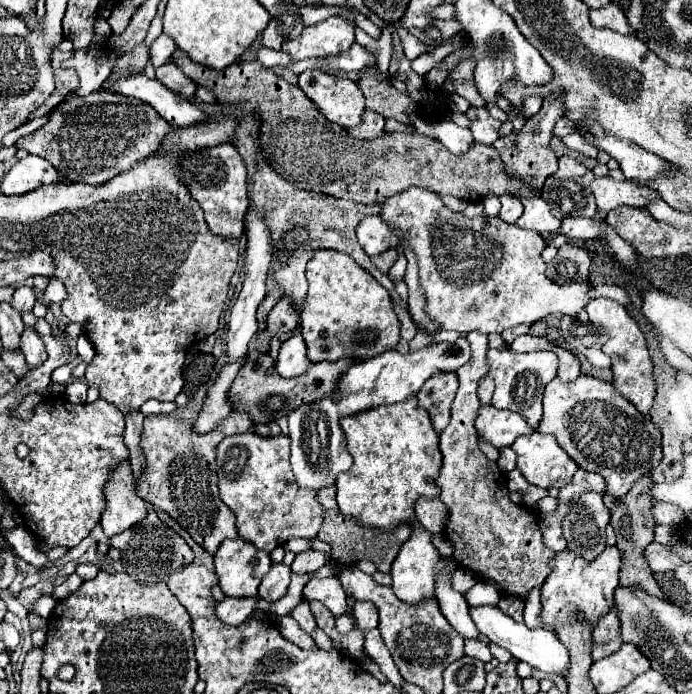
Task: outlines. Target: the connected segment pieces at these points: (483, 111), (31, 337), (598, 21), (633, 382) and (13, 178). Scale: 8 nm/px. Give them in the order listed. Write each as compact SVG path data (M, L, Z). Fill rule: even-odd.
M469 108L467 110L467 118L471 120L471 134L475 138L475 142L481 142L481 144L493 144L497 138L499 138L499 128L501 128L501 122L491 118L487 108Z
M25 326L21 334L21 352L25 354L29 366L41 366L47 360L45 342L41 336L37 336L37 330L33 326Z
M613 2L609 4L609 8L603 8L599 12L589 12L589 18L595 28L609 28L625 36L635 36L635 30L627 24L623 10Z
M595 298L585 306L585 310L589 314L589 322L593 324L593 328L601 336L605 336L603 352L611 354L615 358L613 360L615 390L619 394L623 394L631 404L635 404L635 408L641 410L641 414L649 414L649 410L653 406L653 398L655 398L655 382L653 382L653 364L649 358L649 350L647 350L641 328L627 314L627 310L611 298Z
M29 154L11 166L11 170L1 180L3 194L27 194L43 184L57 184L57 170L41 156Z

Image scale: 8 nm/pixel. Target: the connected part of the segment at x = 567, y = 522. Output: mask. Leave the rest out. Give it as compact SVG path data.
M589 490L583 492L581 496L575 496L577 500L571 502L571 510L567 512L561 528L563 528L563 536L567 540L567 548L577 552L579 556L583 556L585 560L593 560L603 548L605 548L605 526L609 524L609 510L603 504L603 494Z

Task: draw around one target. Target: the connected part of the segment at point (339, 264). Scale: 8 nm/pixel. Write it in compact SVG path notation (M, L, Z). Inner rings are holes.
M317 250L307 264L307 280L309 280L309 292L301 312L301 334L307 344L309 360L335 362L343 356L365 360L379 356L387 350L393 350L399 344L401 324L393 310L393 300L389 292L369 272L365 272L349 254L337 250Z

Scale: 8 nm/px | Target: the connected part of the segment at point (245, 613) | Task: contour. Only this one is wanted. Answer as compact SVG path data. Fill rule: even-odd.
M253 596L253 598L225 598L223 602L217 602L217 618L223 620L229 626L237 626L241 622L245 622L255 610L257 610L257 602L261 598Z

